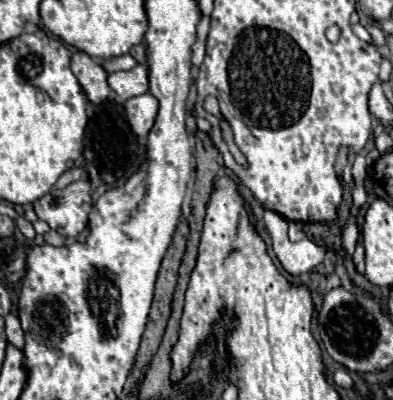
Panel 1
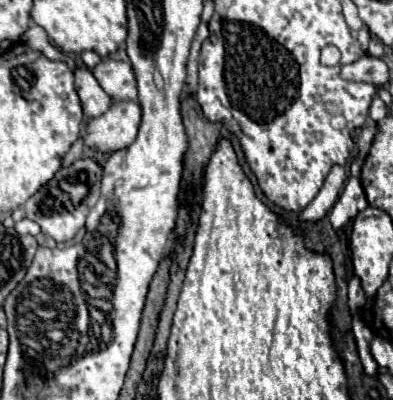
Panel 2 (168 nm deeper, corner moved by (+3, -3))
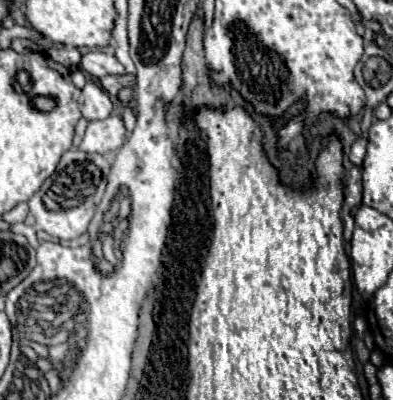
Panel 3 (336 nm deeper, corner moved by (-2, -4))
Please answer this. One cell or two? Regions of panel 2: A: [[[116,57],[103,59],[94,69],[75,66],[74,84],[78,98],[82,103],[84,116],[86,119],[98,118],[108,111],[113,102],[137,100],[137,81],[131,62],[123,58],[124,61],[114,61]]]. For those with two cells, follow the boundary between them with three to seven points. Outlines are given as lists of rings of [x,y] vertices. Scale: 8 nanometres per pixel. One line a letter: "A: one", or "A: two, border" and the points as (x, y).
A: two, border (92, 70), (91, 73), (99, 86), (113, 101)

